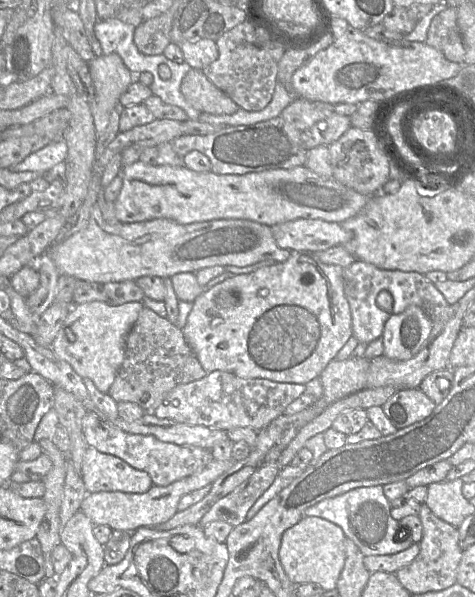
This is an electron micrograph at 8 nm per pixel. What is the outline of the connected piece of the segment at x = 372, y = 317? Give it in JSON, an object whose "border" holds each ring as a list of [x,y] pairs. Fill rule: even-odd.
{"border":[[[355,260],[343,270],[344,293],[350,305],[352,316],[352,333],[358,342],[365,345],[381,338],[386,321],[393,314],[403,312],[407,307],[420,307],[432,322],[447,322],[452,316],[452,307],[435,285],[419,272],[385,270],[363,260]],[[386,290],[391,293],[393,309],[387,312],[378,307],[378,294]]]}

